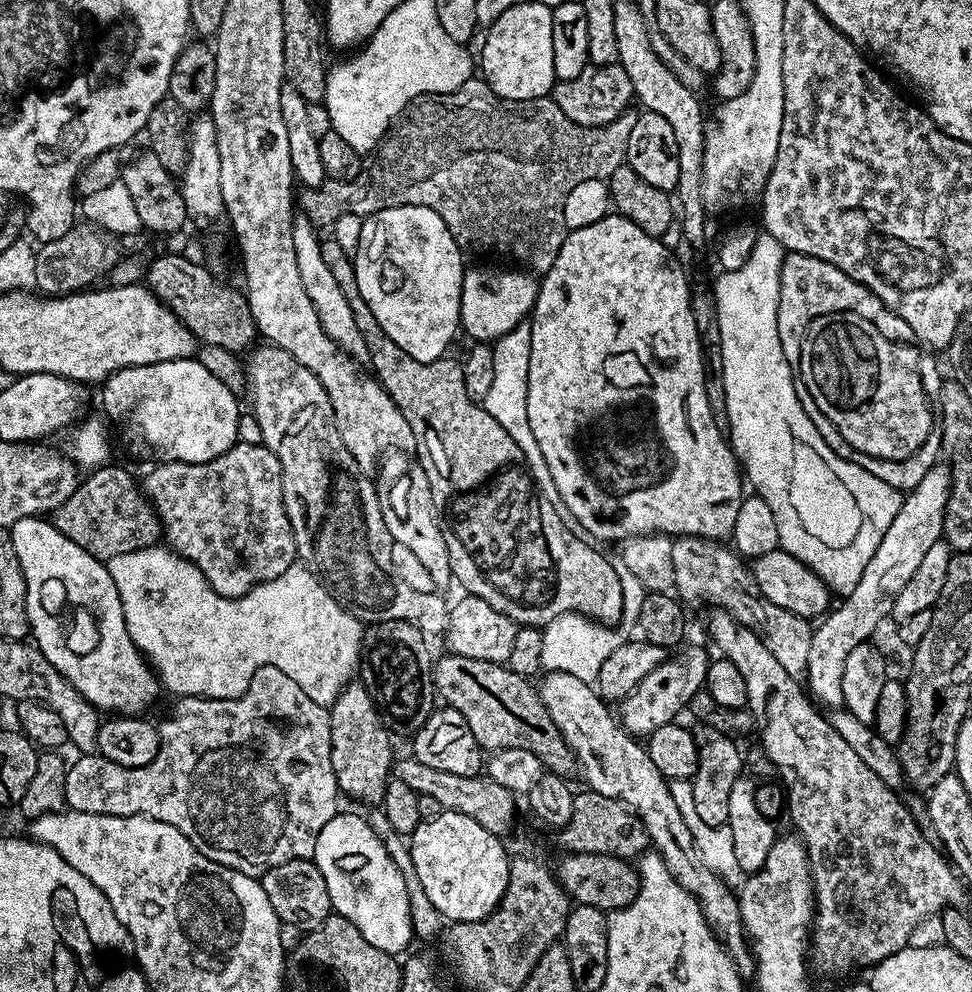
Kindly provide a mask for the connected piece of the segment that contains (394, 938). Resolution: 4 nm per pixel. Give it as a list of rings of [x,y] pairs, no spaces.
[[[337,811],[336,816],[322,826],[322,834],[318,834],[314,862],[318,870],[322,870],[322,878],[326,878],[326,890],[330,890],[333,909],[354,922],[370,946],[378,946],[378,950],[383,952],[400,954],[414,940],[408,883],[394,858],[390,858],[382,838],[374,834],[363,815]]]

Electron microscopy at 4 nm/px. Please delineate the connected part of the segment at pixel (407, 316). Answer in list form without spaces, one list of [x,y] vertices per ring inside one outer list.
[[[398,206],[373,212],[364,220],[364,233],[354,253],[358,290],[366,298],[366,306],[378,318],[378,326],[410,358],[418,362],[434,362],[452,344],[460,328],[460,299],[466,265],[462,250],[454,242],[446,222],[426,206]]]

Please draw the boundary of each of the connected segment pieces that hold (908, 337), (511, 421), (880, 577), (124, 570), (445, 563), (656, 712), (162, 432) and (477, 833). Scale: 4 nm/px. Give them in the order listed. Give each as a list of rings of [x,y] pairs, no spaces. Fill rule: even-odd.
[[[788,252],[784,257],[782,270],[780,271],[778,338],[782,342],[782,354],[786,354],[786,362],[791,368],[796,364],[798,342],[800,342],[800,334],[802,334],[802,328],[804,328],[806,320],[814,314],[826,312],[826,310],[856,312],[858,316],[864,318],[866,324],[870,324],[884,338],[900,340],[910,350],[916,350],[916,356],[920,360],[924,358],[924,380],[926,380],[928,392],[932,392],[934,396],[940,396],[942,379],[940,380],[940,372],[936,369],[935,355],[921,344],[919,338],[914,334],[914,330],[910,330],[906,321],[895,316],[870,289],[854,282],[854,278],[842,274],[842,270],[830,266],[830,262],[822,262],[818,258],[807,256],[801,252]]]
[[[525,322],[514,326],[505,336],[500,337],[491,345],[494,354],[494,383],[490,385],[490,394],[482,401],[482,407],[488,411],[490,418],[514,438],[518,445],[518,450],[522,450],[522,458],[526,462],[532,479],[536,481],[536,486],[554,506],[554,511],[558,513],[558,518],[566,522],[566,530],[575,536],[584,536],[583,526],[566,510],[566,502],[562,502],[562,494],[558,494],[558,486],[554,486],[554,478],[550,478],[550,466],[546,466],[546,458],[542,458],[542,450],[538,446],[538,441],[534,438],[534,430],[530,430],[530,418],[526,418],[526,390],[528,389],[528,375],[530,374],[530,334],[532,333],[531,323]]]
[[[937,462],[926,474],[926,478],[922,478],[922,482],[918,482],[918,486],[911,488],[904,496],[898,514],[894,514],[894,522],[890,522],[890,530],[882,534],[882,542],[878,542],[878,550],[874,550],[874,558],[866,562],[866,570],[862,570],[858,586],[854,586],[854,590],[850,590],[841,599],[844,601],[837,608],[835,605],[813,627],[806,688],[821,705],[843,705],[842,676],[846,658],[856,646],[873,639],[871,636],[875,634],[876,627],[884,619],[887,621],[891,617],[894,598],[902,594],[906,582],[910,582],[911,576],[918,571],[918,566],[930,551],[930,546],[941,543],[944,511],[951,492],[952,473],[947,463]]]
[[[153,546],[142,550],[134,550],[130,554],[118,554],[106,563],[110,578],[114,578],[114,586],[118,586],[118,598],[122,598],[122,614],[126,618],[126,630],[130,634],[134,646],[138,646],[140,653],[152,665],[152,671],[160,677],[161,685],[167,691],[169,688],[174,694],[173,697],[209,696],[219,700],[225,700],[226,698],[236,700],[250,686],[250,682],[258,669],[262,666],[274,666],[278,670],[282,670],[282,674],[290,674],[290,678],[294,678],[294,682],[298,682],[298,686],[302,686],[302,690],[306,690],[306,694],[310,698],[314,698],[314,702],[330,706],[344,693],[344,687],[357,675],[360,667],[360,647],[364,644],[365,625],[359,616],[349,612],[340,603],[339,599],[328,591],[320,577],[311,568],[299,562],[292,564],[286,570],[286,574],[282,574],[270,582],[262,582],[258,587],[251,588],[245,596],[239,596],[238,598],[219,596],[210,586],[210,582],[206,582],[202,570],[198,570],[198,566],[194,566],[186,558],[182,558],[167,546]]]
[[[413,463],[413,468],[408,472],[408,497],[404,500],[404,516],[402,513],[396,512],[396,508],[392,504],[385,503],[383,509],[386,530],[392,536],[393,541],[407,546],[420,559],[422,566],[426,566],[426,570],[430,570],[430,578],[434,578],[437,589],[444,590],[443,588],[448,584],[451,585],[452,575],[442,517],[436,510],[434,494],[430,494],[430,482],[420,463]]]
[[[685,647],[673,658],[665,659],[663,664],[650,670],[642,682],[636,684],[636,689],[630,693],[625,700],[619,701],[618,716],[622,721],[624,729],[637,738],[646,738],[658,726],[666,726],[677,719],[681,711],[687,709],[688,704],[704,688],[706,674],[710,663],[710,655],[704,648]]]
[[[189,358],[187,360],[157,360],[149,362],[146,366],[134,366],[133,368],[123,368],[116,371],[113,376],[107,377],[103,381],[102,389],[104,388],[104,412],[103,415],[109,421],[113,420],[118,427],[124,431],[124,436],[130,443],[140,443],[148,452],[153,452],[160,462],[179,462],[181,464],[201,464],[207,460],[218,458],[226,450],[230,450],[233,444],[237,443],[236,431],[238,430],[238,422],[242,415],[242,409],[238,401],[237,393],[232,392],[222,382],[218,382],[218,378],[214,378],[214,374],[210,374],[210,370],[206,370],[206,366],[202,366],[199,359]]]
[[[443,811],[428,820],[421,819],[410,837],[414,870],[426,898],[445,921],[478,922],[500,905],[510,863],[504,843],[466,814]]]

